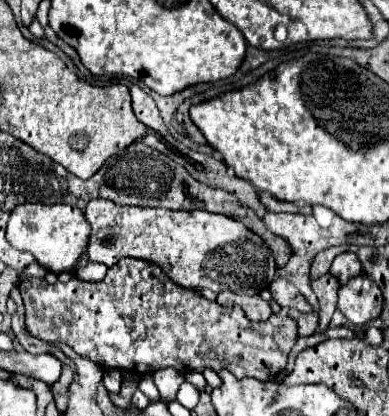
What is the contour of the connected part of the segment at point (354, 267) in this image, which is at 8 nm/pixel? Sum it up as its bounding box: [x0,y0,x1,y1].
[329,253,361,285]

